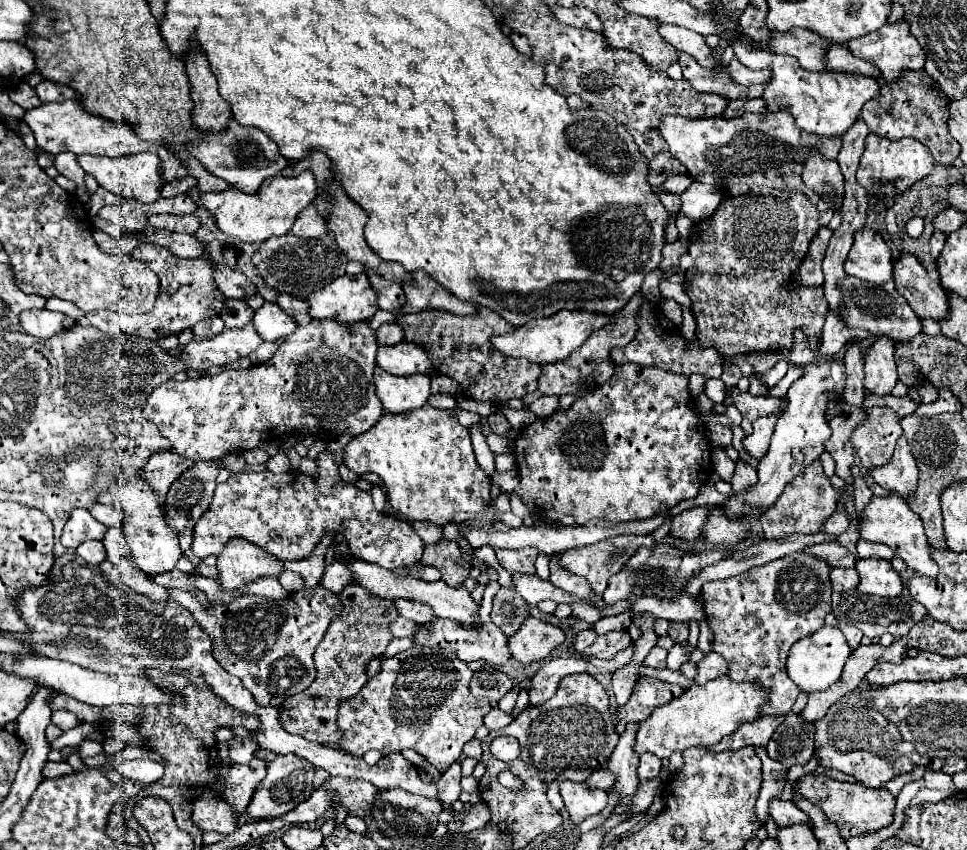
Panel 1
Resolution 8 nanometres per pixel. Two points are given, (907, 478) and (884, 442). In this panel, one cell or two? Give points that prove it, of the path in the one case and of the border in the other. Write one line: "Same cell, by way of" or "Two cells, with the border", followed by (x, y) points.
Two cells, with the border (869, 471), (872, 471), (874, 468), (877, 467), (884, 467), (891, 461), (897, 441), (903, 436)

